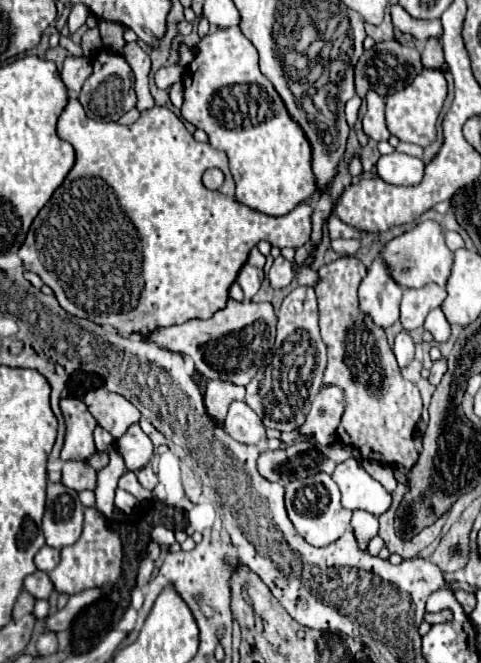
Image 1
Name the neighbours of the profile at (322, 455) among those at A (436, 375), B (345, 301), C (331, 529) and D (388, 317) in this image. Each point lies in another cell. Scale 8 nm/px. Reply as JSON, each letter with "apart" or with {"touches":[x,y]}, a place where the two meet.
{"A":"apart","B":{"touches":[352,446]},"C":{"touches":[309,476]},"D":"apart"}

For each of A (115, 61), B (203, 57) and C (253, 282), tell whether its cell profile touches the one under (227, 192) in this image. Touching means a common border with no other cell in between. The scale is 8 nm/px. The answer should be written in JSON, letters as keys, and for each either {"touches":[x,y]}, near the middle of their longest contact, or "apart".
{"A":{"touches":[89,116]},"B":{"touches":[235,188]},"C":{"touches":[238,272]}}

